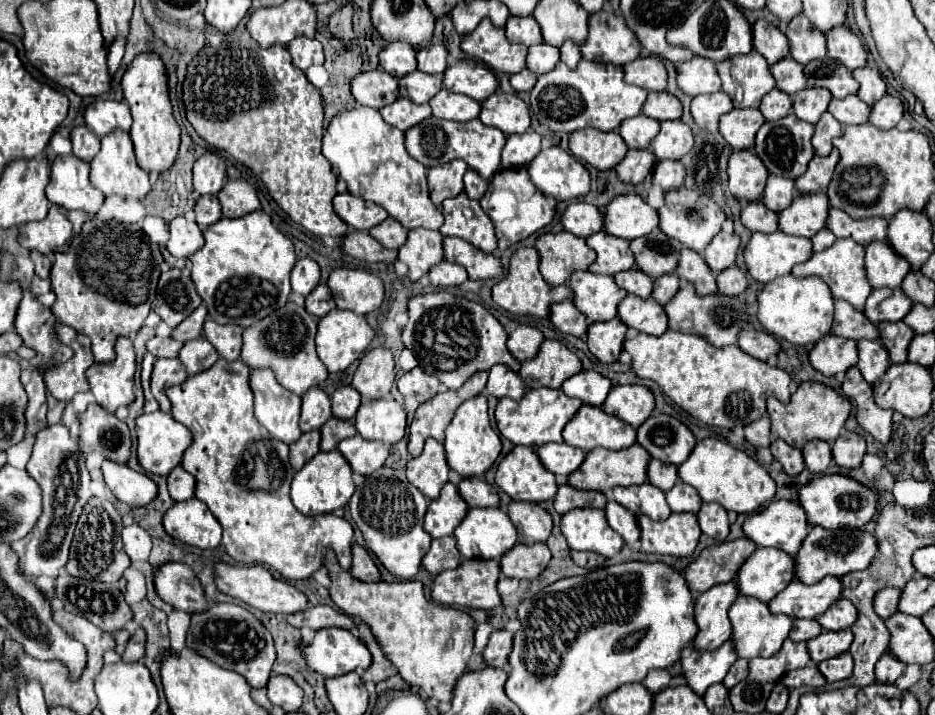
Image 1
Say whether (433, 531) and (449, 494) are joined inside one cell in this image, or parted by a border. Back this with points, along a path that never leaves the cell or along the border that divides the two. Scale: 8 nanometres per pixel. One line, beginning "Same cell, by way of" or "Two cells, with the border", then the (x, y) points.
Same cell, by way of (435, 532), (442, 525)

